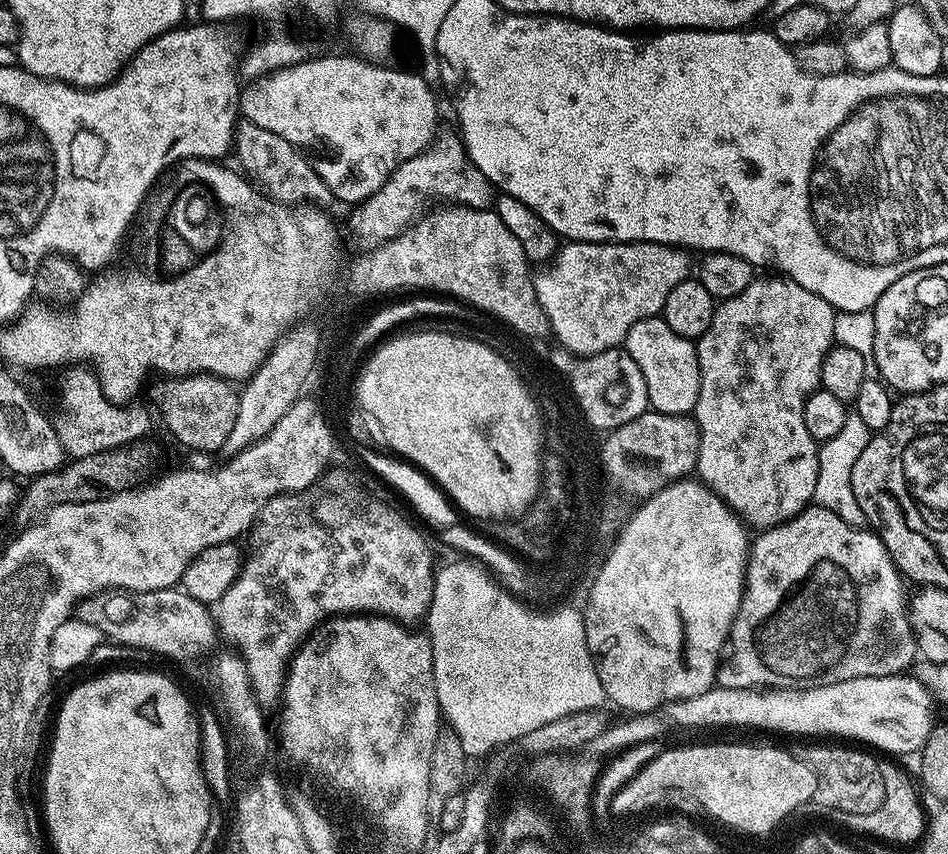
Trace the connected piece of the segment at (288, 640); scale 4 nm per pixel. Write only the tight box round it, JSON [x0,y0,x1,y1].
[214,471,436,706]

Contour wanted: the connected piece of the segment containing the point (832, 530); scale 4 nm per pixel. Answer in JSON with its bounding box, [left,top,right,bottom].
[716,506,918,688]

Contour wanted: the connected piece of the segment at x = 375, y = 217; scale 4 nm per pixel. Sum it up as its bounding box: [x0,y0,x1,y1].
[351,127,496,246]

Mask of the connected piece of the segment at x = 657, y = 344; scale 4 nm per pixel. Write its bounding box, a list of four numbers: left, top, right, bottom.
[622,315,700,416]

